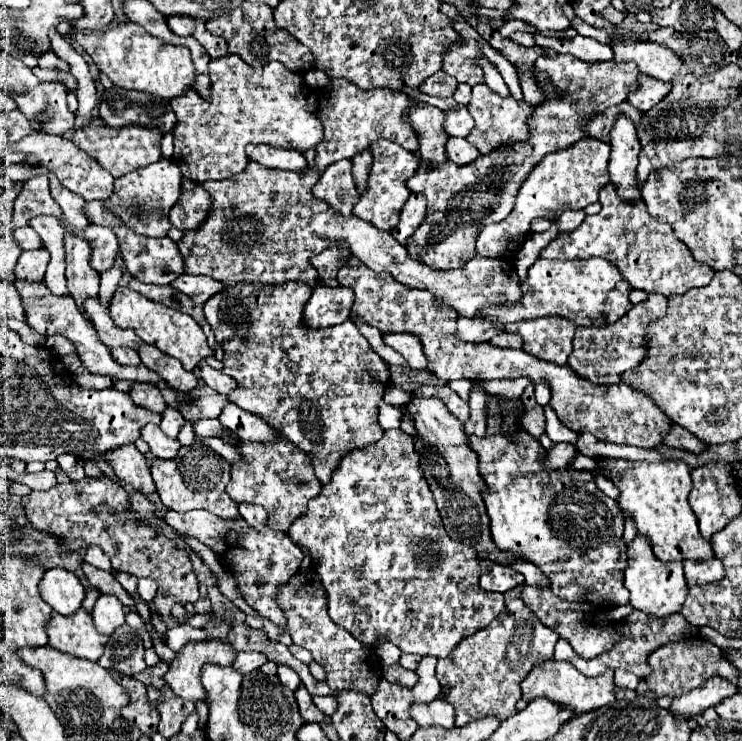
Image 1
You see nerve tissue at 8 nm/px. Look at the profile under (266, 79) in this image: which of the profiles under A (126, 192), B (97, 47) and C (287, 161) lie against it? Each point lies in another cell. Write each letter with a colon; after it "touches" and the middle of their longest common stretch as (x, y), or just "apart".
A: touches (178, 168)
B: touches (181, 94)
C: touches (270, 146)

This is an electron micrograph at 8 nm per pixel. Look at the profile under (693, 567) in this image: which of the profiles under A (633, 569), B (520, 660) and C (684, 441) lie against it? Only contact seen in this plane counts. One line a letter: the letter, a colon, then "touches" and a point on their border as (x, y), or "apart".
A: touches (683, 573)
B: apart
C: apart

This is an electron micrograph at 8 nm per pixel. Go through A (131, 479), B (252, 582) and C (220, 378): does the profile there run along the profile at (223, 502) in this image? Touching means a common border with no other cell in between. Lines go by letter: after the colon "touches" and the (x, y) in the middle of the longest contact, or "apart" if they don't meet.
A: touches (152, 479)
B: touches (205, 509)
C: apart

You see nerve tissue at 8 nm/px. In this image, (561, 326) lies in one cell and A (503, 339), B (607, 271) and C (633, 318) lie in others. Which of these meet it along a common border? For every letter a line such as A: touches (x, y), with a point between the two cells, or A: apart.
A: touches (516, 334)
B: touches (541, 316)
C: touches (571, 345)

